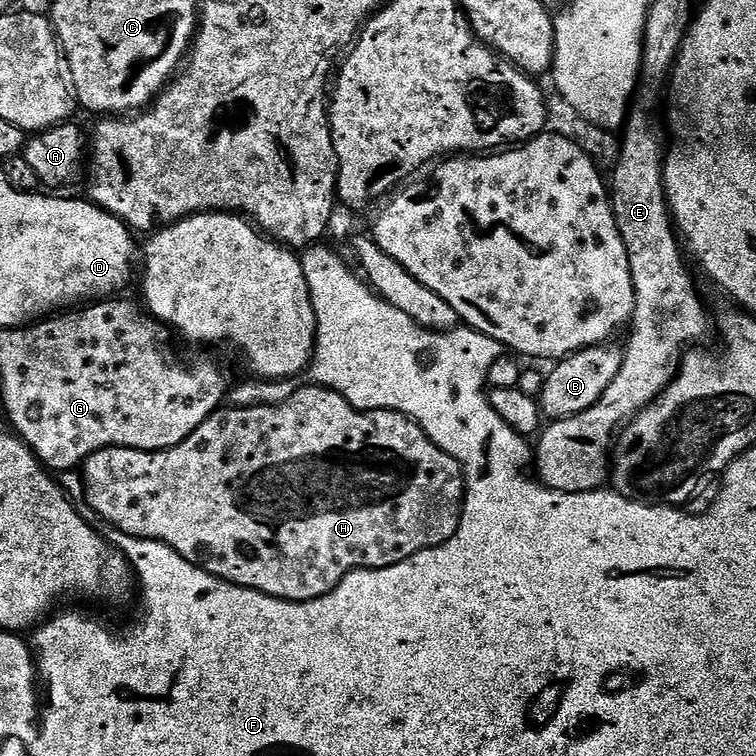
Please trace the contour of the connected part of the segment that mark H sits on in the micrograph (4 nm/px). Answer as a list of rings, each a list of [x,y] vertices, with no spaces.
[[[323,386],[307,387],[298,389],[293,396],[286,397],[281,404],[260,404],[257,408],[248,408],[249,406],[224,406],[221,412],[216,412],[216,410],[209,411],[206,422],[202,422],[202,426],[198,426],[198,430],[194,430],[194,434],[190,434],[190,438],[186,438],[178,446],[167,448],[165,452],[143,452],[133,448],[115,449],[114,463],[108,467],[108,517],[110,518],[108,524],[115,531],[123,532],[126,536],[135,536],[145,540],[158,540],[166,546],[178,550],[178,554],[182,554],[182,558],[186,558],[186,562],[198,566],[201,573],[208,575],[209,572],[210,575],[217,576],[218,579],[225,580],[228,584],[237,584],[240,587],[237,589],[247,590],[249,593],[269,596],[270,598],[278,598],[279,600],[298,602],[299,604],[310,602],[311,600],[323,600],[326,594],[330,594],[330,590],[334,590],[339,586],[342,578],[346,578],[346,574],[350,574],[354,570],[394,566],[422,550],[445,544],[458,530],[460,516],[464,513],[464,470],[460,467],[458,461],[450,454],[443,452],[409,416],[404,416],[401,412],[395,412],[389,408],[374,410],[373,412],[360,412],[354,406],[350,406],[350,402],[346,402],[346,398],[342,398],[342,394],[338,394],[334,390]]]

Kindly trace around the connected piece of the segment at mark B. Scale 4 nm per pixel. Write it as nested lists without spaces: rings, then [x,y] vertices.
[[[616,342],[595,344],[593,348],[583,348],[580,352],[571,352],[555,365],[556,369],[545,375],[544,388],[538,397],[540,411],[549,421],[565,420],[582,410],[590,410],[602,398],[606,386],[614,382],[618,370],[622,370],[625,349]]]

